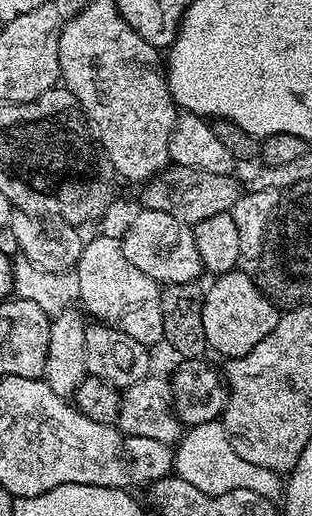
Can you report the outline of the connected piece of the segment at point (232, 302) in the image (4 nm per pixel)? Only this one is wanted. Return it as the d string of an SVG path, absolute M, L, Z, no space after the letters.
M242 271L223 273L208 282L203 303L203 335L210 350L222 353L222 358L232 359L247 355L275 327L279 309L257 286L256 280Z

